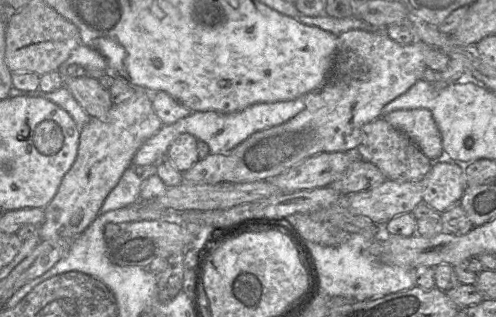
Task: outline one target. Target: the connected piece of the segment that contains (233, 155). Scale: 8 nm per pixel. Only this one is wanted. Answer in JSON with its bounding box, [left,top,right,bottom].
[183,27,432,184]

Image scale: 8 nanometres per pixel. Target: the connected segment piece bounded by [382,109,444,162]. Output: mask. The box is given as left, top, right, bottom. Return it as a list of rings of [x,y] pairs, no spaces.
[[[396,110],[382,118],[405,134],[432,162],[444,157],[441,133],[429,110]]]

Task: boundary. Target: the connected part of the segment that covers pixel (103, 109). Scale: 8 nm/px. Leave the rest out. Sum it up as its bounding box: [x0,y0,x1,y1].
[64,77,113,118]

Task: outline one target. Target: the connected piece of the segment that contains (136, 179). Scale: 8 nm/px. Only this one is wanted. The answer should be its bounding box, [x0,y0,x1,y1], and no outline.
[100,165,157,213]

